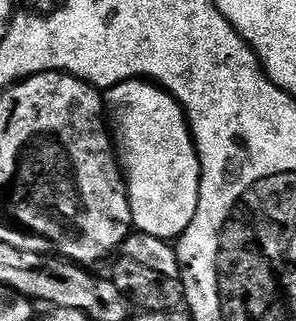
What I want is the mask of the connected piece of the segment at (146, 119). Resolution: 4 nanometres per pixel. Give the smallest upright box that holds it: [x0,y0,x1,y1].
[104,80,202,242]

